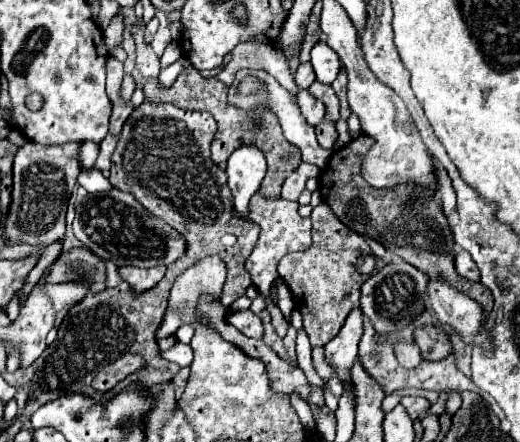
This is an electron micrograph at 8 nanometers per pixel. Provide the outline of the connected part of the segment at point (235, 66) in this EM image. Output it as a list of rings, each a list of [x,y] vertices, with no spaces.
[[[258,41],[238,43],[236,49],[232,51],[232,59],[222,67],[222,71],[216,75],[216,79],[220,79],[224,85],[230,87],[232,81],[234,81],[236,71],[244,69],[244,67],[248,67],[248,69],[266,69],[296,99],[298,85],[292,77],[292,71],[288,67],[284,51],[280,49],[278,43],[274,43],[274,45],[264,45],[264,43],[258,43]]]

